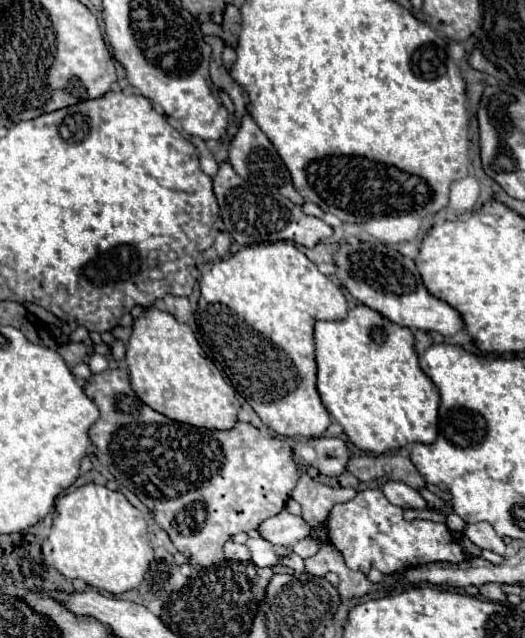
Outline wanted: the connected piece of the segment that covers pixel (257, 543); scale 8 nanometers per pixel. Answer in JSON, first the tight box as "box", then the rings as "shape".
{"box":[245,537,291,567],"shape":[[[261,537],[247,539],[245,547],[251,551],[251,563],[257,567],[273,567],[281,555],[291,551],[289,547],[275,547]]]}

